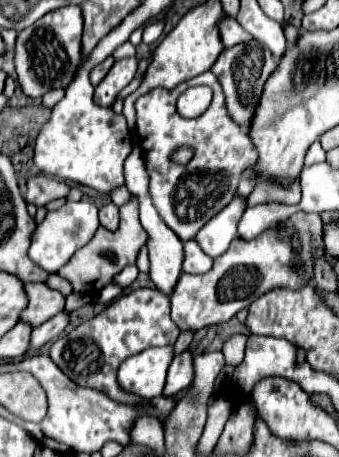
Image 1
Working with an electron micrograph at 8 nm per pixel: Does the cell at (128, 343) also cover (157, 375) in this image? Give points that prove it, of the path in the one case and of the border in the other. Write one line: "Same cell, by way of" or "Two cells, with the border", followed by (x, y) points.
Two cells, with the border (152, 400), (139, 397), (123, 389), (119, 385), (117, 377), (119, 367), (125, 359), (151, 347), (174, 346)

